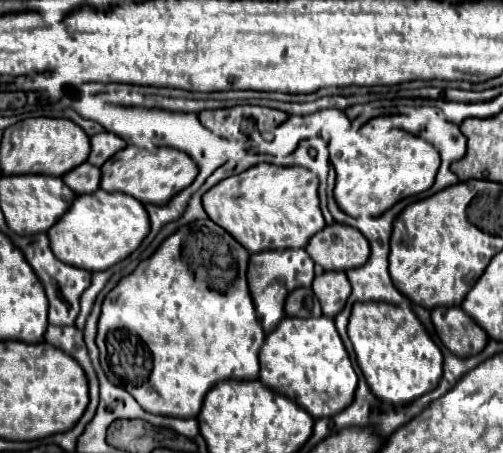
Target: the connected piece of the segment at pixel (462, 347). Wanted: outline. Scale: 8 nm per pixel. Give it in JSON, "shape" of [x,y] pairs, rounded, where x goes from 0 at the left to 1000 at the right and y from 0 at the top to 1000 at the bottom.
{"shape":[[[911,678],[911,682],[863,682],[859,713],[879,757],[907,788],[950,784],[966,757],[966,735]]]}

